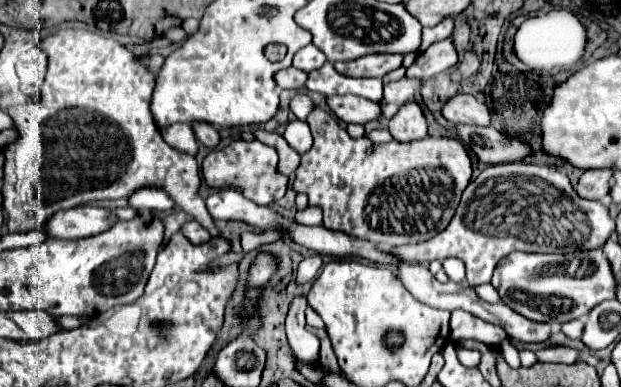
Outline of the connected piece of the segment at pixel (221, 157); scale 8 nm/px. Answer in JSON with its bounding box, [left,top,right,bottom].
[202,141,288,205]

